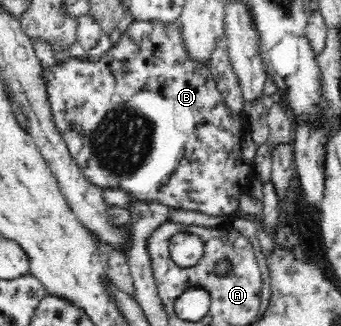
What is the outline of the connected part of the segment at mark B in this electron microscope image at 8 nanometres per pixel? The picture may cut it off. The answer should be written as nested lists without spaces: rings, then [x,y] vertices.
[[[136,19],[126,32],[121,34],[120,40],[110,47],[103,59],[91,61],[88,58],[69,56],[50,68],[47,78],[47,95],[50,101],[54,122],[62,138],[68,145],[72,158],[80,165],[86,178],[97,187],[124,189],[132,198],[143,201],[154,201],[177,209],[200,211],[209,215],[230,215],[238,210],[238,198],[248,191],[254,182],[254,156],[256,156],[256,142],[250,137],[250,148],[246,148],[246,119],[243,112],[232,113],[226,105],[220,89],[218,89],[215,74],[210,71],[208,62],[198,61],[190,54],[182,37],[182,25],[179,20],[170,22],[160,19]]]

